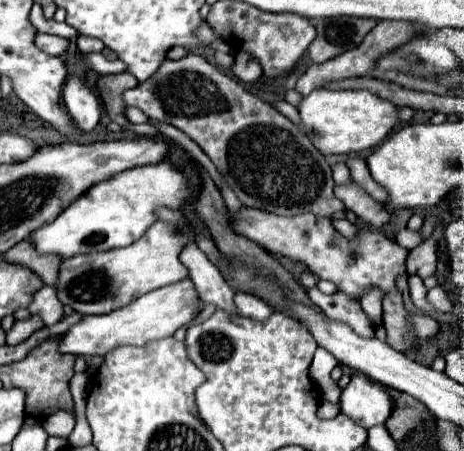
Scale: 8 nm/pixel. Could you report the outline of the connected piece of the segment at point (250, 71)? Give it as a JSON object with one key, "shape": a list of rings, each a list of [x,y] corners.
{"shape":[[[239,51],[235,55],[235,63],[231,65],[231,71],[233,71],[233,75],[237,79],[241,79],[245,83],[253,83],[253,81],[257,81],[263,75],[261,65],[257,63],[257,59],[253,59],[251,55],[247,55],[243,51]]]}

